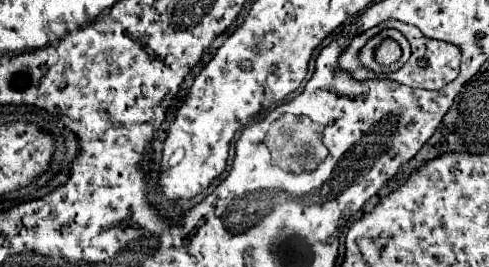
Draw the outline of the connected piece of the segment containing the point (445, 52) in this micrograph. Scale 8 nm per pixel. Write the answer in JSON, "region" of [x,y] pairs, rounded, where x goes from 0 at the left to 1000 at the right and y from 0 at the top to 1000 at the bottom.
{"region":[[[796,79],[783,86],[779,109],[787,101],[804,101],[812,116],[820,116],[832,154],[840,161],[840,213],[836,228],[808,273],[796,273],[796,296],[832,318],[832,326],[849,326],[849,333],[902,333],[906,318],[914,318],[918,303],[926,303],[939,273],[939,228],[943,228],[943,191],[910,154],[890,154],[890,146],[873,146],[853,101],[832,94],[832,86],[816,86],[816,79]]]}

